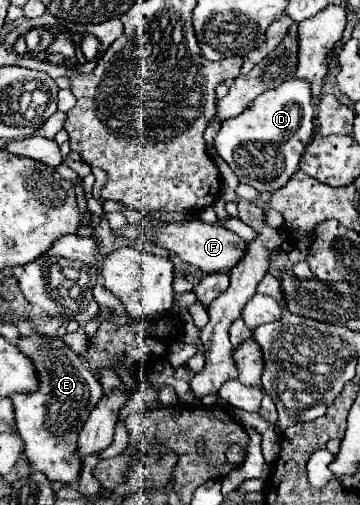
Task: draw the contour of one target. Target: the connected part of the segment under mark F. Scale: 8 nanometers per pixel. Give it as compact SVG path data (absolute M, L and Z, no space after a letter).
M139 213L139 223L141 223L142 231L134 240L135 249L142 249L145 243L159 245L159 247L167 249L169 253L177 255L181 261L185 261L205 273L229 273L231 267L235 267L245 255L245 241L221 225L209 225L209 223L203 223L201 219L151 221L151 219L147 219L147 213Z

